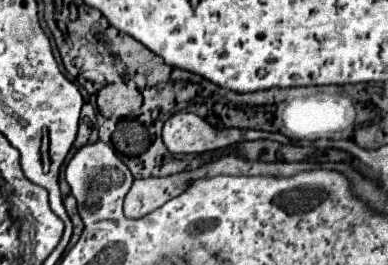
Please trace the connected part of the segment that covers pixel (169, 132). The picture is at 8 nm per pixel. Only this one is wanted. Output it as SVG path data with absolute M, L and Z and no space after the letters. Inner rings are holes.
M175 113L163 125L163 143L171 153L205 153L245 141L241 129L215 129L195 113Z

